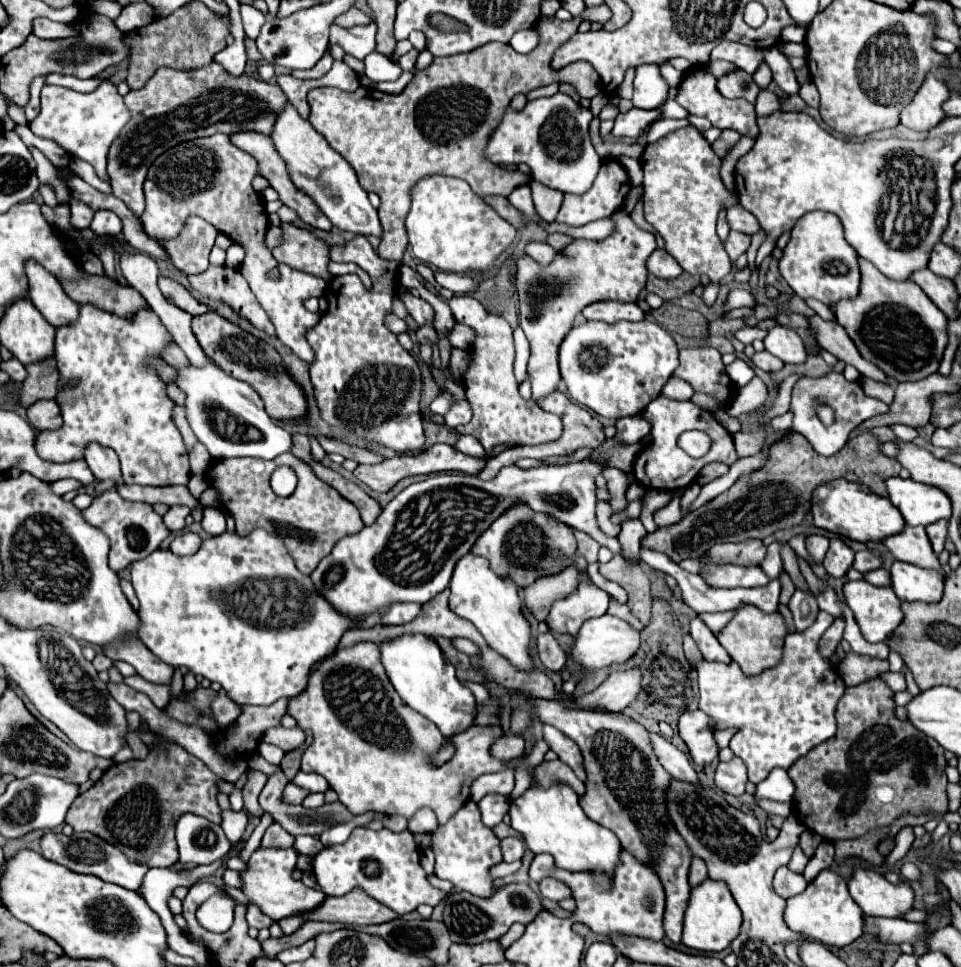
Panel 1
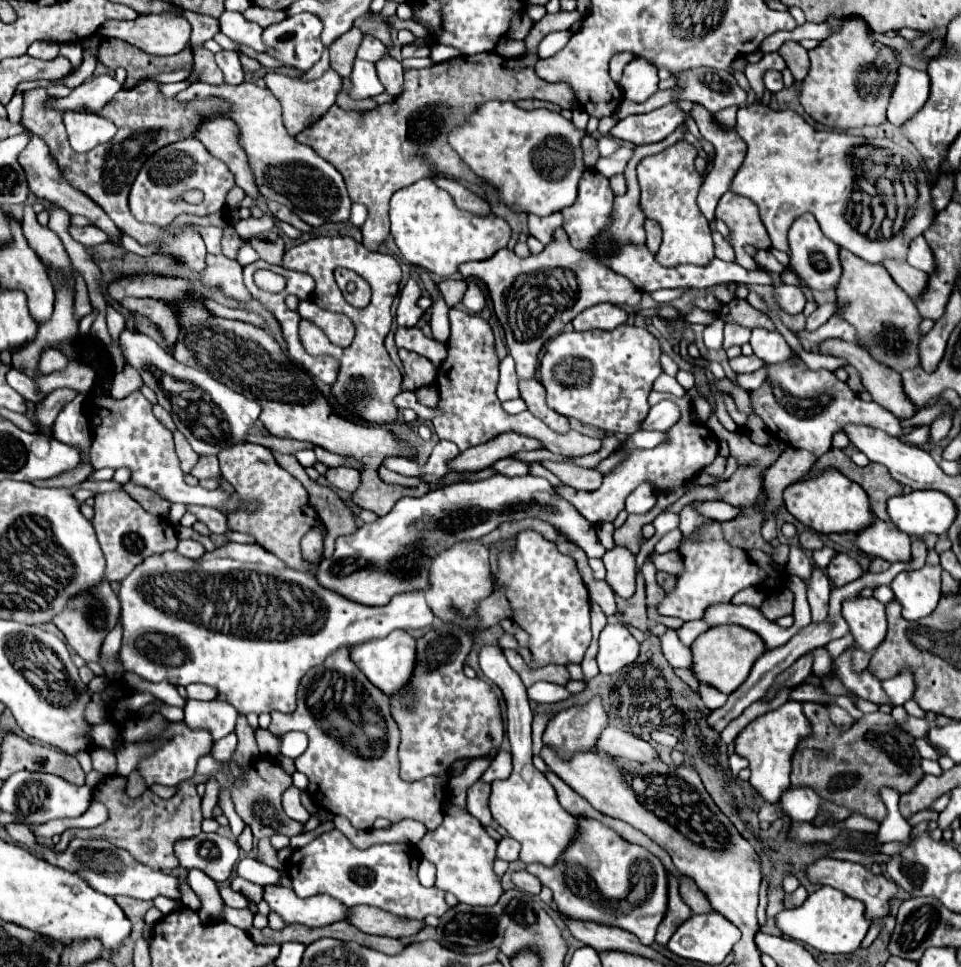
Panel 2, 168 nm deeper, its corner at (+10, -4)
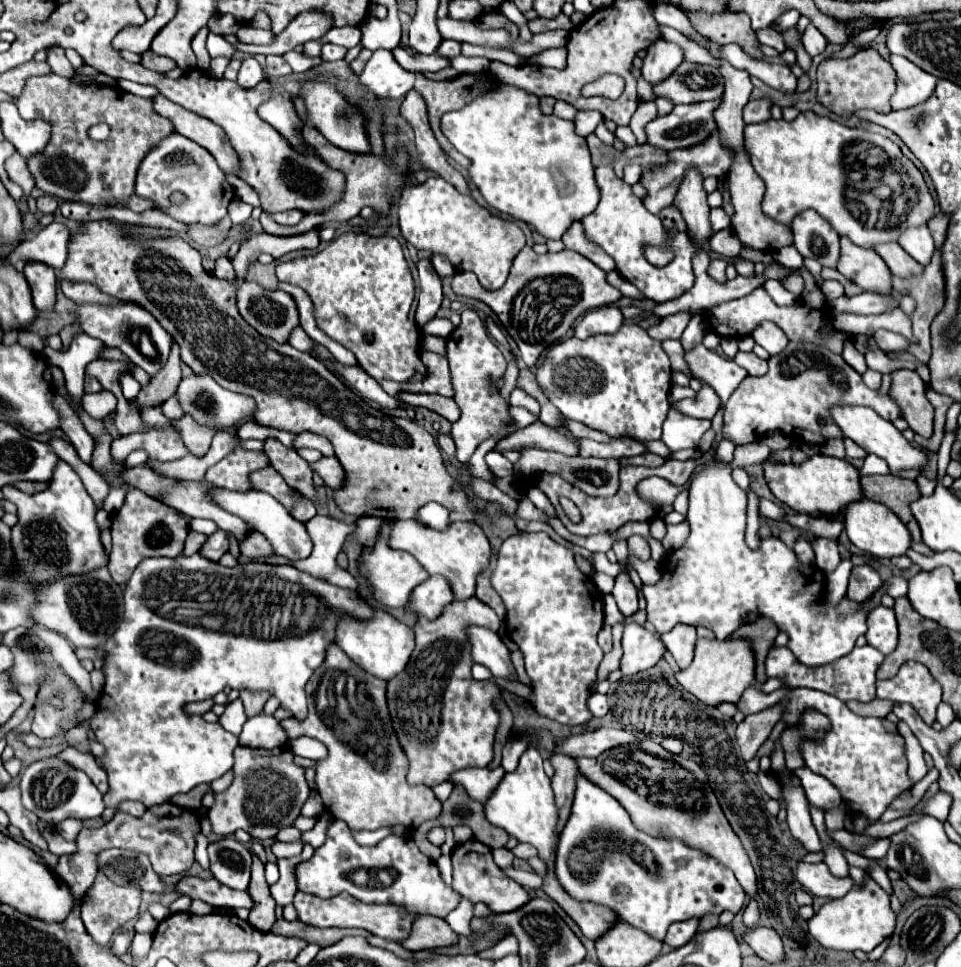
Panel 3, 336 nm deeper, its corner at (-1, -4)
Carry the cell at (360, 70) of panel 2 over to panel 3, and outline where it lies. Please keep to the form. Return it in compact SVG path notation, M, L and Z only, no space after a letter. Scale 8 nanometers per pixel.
M376 49L358 79L378 99L400 99L414 87L415 74L404 71L390 51Z

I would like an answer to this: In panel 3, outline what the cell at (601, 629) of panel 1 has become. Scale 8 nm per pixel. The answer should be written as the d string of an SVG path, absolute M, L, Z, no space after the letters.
M628 623L622 635L622 675L634 675L654 667L664 655L664 643L658 635L652 635L638 623Z

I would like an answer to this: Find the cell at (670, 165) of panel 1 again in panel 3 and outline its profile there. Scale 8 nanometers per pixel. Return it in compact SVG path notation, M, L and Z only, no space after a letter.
M688 167L674 199L674 207L682 213L688 233L692 235L694 241L698 243L708 243L712 237L712 227L710 227L710 205L706 201L708 193L702 187L704 177L696 167Z

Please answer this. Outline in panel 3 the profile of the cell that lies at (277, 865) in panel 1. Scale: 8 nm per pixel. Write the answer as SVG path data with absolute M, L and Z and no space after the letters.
M296 891L292 905L298 911L298 919L308 925L360 927L360 929L370 931L376 937L384 937L384 939L392 939L392 941L402 941L410 933L410 925L412 925L412 917L414 917L414 913L408 913L402 907L394 907L394 905L364 905L358 899L352 899L352 895L348 895L348 893L340 893L332 899L320 899L320 897Z

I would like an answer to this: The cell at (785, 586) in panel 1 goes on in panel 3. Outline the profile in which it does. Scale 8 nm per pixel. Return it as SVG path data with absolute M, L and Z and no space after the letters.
M758 619L754 623L742 625L738 631L734 631L732 635L736 637L746 637L754 643L754 651L756 651L756 681L762 683L766 681L766 673L764 673L764 659L768 653L768 647L772 643L772 639L776 639L778 629L776 623L772 623L770 619Z

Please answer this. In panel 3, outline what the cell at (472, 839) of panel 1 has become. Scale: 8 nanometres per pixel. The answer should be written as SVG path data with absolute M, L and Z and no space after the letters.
M468 839L454 847L452 867L454 867L454 881L452 881L454 891L458 891L472 903L478 901L488 903L488 907L492 907L494 913L514 911L516 907L522 907L526 901L530 901L530 895L524 891L524 887L520 887L516 881L504 875L504 871L492 859L492 849L478 839Z

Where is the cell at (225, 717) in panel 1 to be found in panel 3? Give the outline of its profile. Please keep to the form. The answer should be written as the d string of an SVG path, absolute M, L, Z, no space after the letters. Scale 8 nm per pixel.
M240 699L230 701L230 703L224 705L224 713L218 717L218 723L220 723L226 731L230 731L230 733L234 733L234 735L240 735L242 725L246 723L246 715L244 715L244 707L242 707Z

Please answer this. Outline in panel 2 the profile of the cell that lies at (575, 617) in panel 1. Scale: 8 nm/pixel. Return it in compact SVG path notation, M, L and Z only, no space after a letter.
M523 529L517 533L515 543L509 547L503 547L497 555L497 587L505 589L505 597L509 599L513 621L529 633L529 651L533 657L531 669L539 669L545 665L569 665L569 663L581 663L583 655L591 643L591 605L589 605L589 593L587 587L575 567L575 561L563 553L557 551L555 543L543 539L533 529Z

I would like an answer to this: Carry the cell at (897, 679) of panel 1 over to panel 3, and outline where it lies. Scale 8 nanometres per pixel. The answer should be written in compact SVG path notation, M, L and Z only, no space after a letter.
M908 661L900 667L896 677L876 681L876 697L894 703L910 703L920 713L920 717L932 725L936 719L936 707L940 705L942 687L930 675L928 667Z

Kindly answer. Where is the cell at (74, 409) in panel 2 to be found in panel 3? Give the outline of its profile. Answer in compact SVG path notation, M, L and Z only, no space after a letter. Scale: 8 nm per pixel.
M82 332L73 338L66 353L58 353L52 349L42 351L48 363L58 365L64 371L66 395L78 407L82 407L82 395L84 395L84 367L90 361L100 359L100 353L104 349L106 347L101 341Z

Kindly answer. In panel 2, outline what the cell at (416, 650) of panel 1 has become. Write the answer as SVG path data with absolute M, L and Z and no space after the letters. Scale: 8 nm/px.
M393 631L383 639L371 639L349 647L349 657L353 659L353 663L357 663L361 673L383 693L397 691L397 687L403 687L403 683L407 683L409 675L413 673L415 639L407 631Z

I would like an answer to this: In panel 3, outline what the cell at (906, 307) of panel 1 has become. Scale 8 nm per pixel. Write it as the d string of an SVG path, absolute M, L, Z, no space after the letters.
M846 237L840 239L838 271L864 291L880 295L890 295L892 291L892 273L884 259L880 259L876 251L862 249Z

